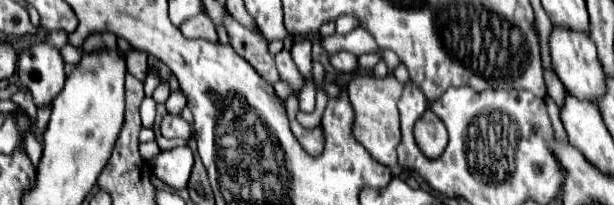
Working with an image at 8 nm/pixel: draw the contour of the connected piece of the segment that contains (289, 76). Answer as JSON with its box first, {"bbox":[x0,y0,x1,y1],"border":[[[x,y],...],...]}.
{"bbox":[275,50,303,96],"border":[[[281,50],[275,56],[275,62],[277,62],[277,70],[279,70],[281,80],[287,82],[289,88],[291,88],[291,92],[297,96],[301,92],[301,88],[303,88],[303,76],[299,74],[299,70],[297,70],[291,54],[287,50]]]}

